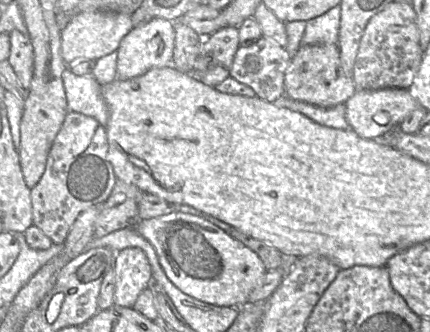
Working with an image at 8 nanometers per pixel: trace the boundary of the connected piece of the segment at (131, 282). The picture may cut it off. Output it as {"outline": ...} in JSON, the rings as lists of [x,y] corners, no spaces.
{"outline":[[[138,247],[116,254],[114,305],[133,307],[139,295],[152,283],[152,268],[145,252]]]}

